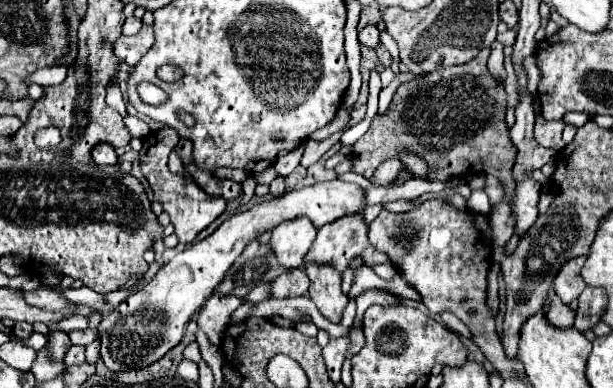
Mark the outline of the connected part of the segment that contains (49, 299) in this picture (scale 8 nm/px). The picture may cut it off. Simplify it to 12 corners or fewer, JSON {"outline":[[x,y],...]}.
{"outline":[[54,290],[22,292],[26,304],[62,312],[66,298]]}

